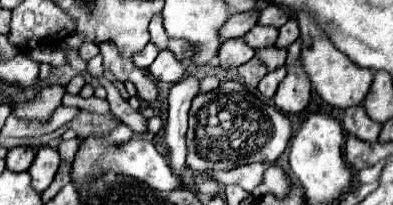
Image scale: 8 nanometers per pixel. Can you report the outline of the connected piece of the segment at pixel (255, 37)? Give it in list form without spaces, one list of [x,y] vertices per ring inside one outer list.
[[[255,25],[249,33],[243,35],[243,41],[245,41],[251,49],[271,47],[271,45],[275,45],[275,41],[277,41],[277,29],[275,29],[275,27]]]

